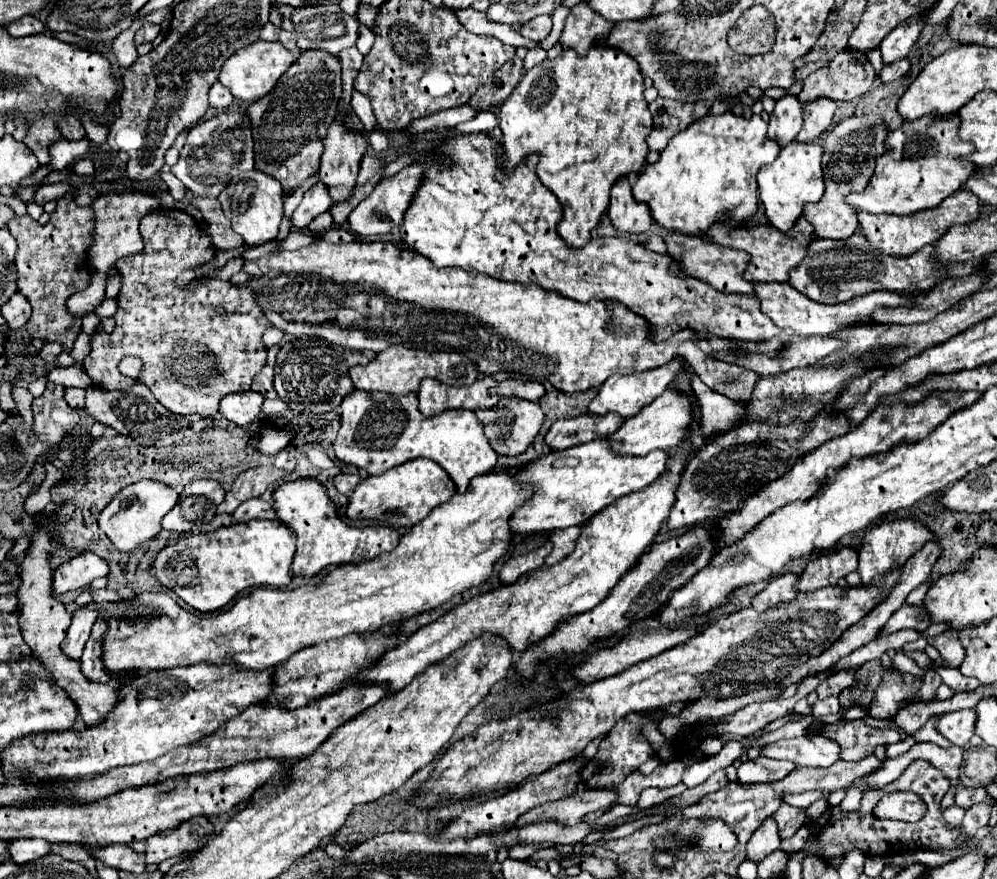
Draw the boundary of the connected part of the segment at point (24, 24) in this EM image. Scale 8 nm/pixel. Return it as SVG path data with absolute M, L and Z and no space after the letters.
M24 15L12 23L6 25L8 33L10 35L16 35L16 37L26 37L26 35L34 35L34 33L42 33L44 31L44 25L40 19L36 19L34 15Z

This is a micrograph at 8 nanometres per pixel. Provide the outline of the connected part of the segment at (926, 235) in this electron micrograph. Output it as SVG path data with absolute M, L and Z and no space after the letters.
M960 189L952 193L940 207L934 207L932 211L920 211L916 215L872 215L872 213L858 213L858 223L862 229L862 235L868 239L872 249L886 253L886 255L910 255L912 251L918 251L924 245L934 243L940 239L940 235L956 225L956 223L968 223L978 219L980 215L980 201L976 195L972 195L966 189Z

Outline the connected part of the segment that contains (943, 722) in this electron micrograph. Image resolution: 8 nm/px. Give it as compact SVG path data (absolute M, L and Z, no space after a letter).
M972 709L942 713L936 719L936 731L946 739L950 739L954 745L964 747L974 735L974 719L976 715Z

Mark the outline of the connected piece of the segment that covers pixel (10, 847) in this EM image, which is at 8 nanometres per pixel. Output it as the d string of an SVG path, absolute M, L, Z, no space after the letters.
M12 839L8 841L6 851L16 863L28 863L28 861L36 861L48 855L50 843L42 839Z

